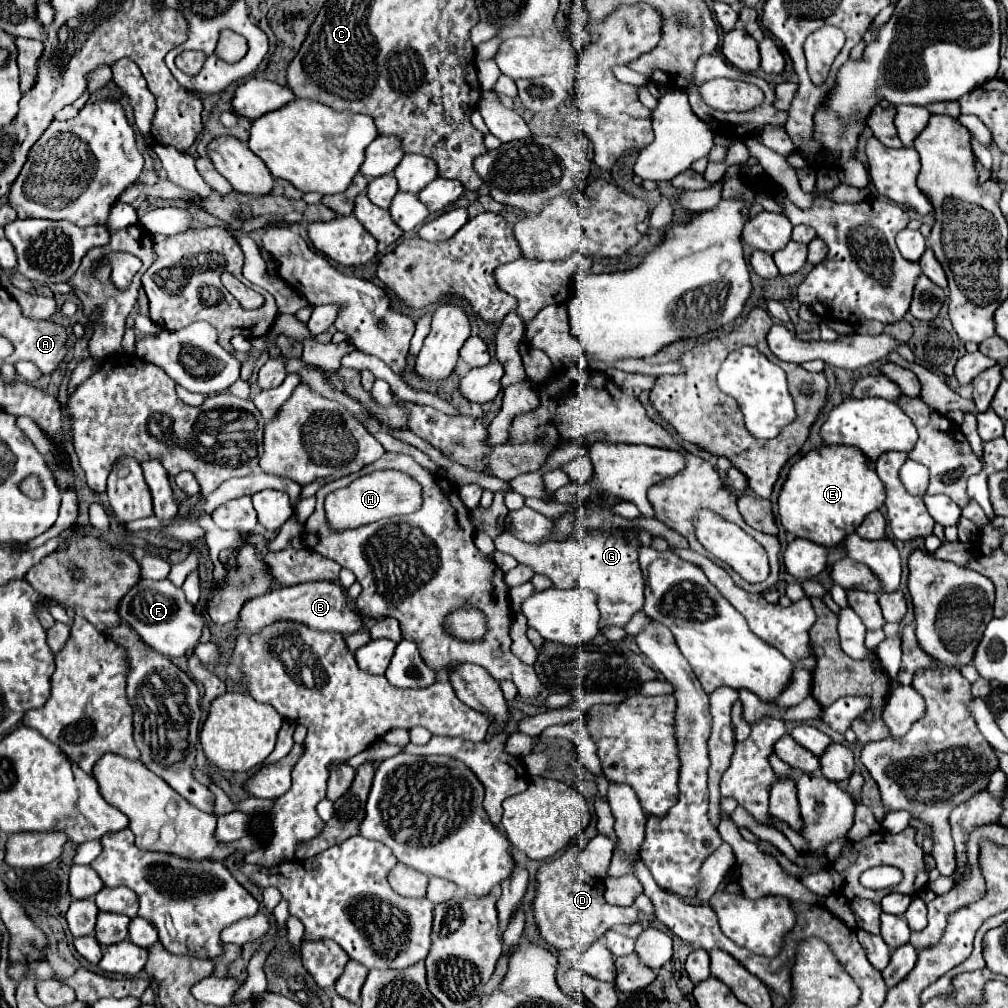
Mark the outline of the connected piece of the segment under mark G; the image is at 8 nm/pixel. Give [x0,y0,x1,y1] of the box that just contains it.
[495,528,643,628]

